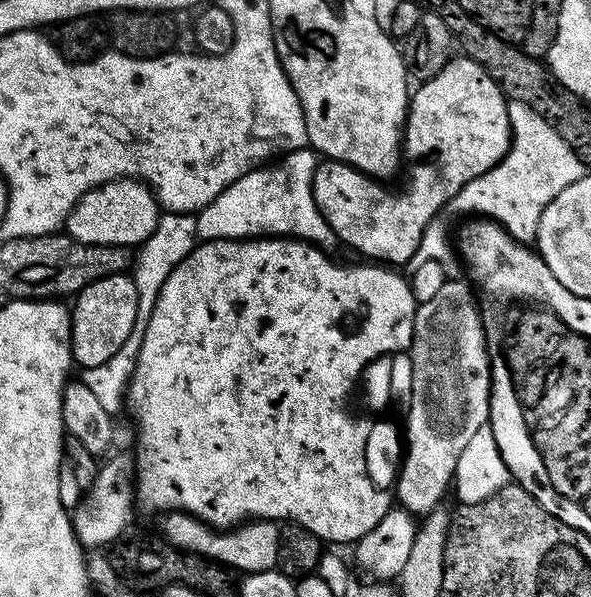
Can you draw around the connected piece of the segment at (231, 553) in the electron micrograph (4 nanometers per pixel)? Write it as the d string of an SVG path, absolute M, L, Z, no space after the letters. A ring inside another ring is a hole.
M168 511L161 516L161 538L172 544L176 549L199 555L221 565L223 568L235 567L241 573L255 571L273 571L278 566L280 553L279 524L268 519L250 519L238 524L237 527L219 529L210 527L203 521L190 515L187 511Z

